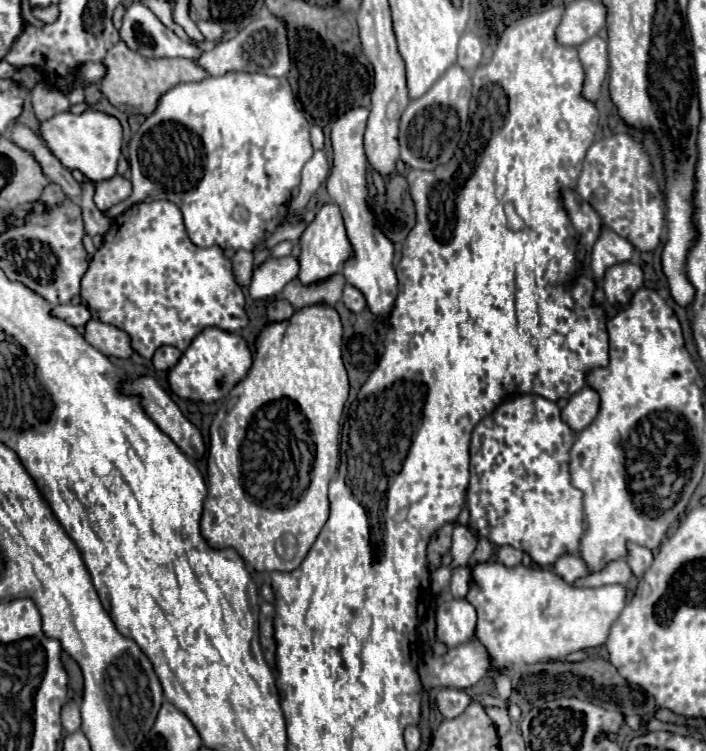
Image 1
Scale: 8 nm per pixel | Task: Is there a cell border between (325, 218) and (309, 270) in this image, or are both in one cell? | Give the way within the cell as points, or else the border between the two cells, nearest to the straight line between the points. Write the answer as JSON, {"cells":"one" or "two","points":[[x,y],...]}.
{"cells":"one","points":[[312,256]]}

